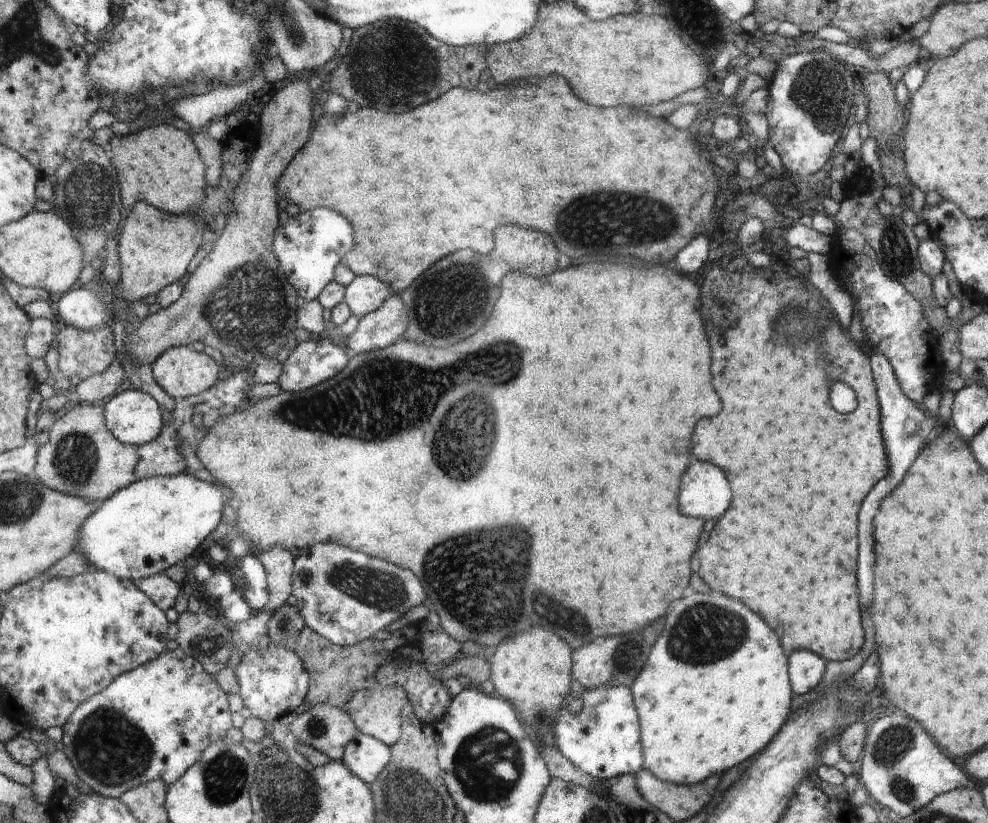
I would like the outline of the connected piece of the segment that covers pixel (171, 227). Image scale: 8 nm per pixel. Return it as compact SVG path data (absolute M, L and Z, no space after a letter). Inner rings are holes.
M243 123L232 130L232 136L229 136L225 143L223 154L224 176L218 186L209 186L207 190L207 199L204 200L200 212L192 214L178 214L164 212L150 202L140 202L136 204L134 212L131 212L126 230L123 230L118 241L121 257L121 281L116 286L120 288L120 294L131 304L139 301L146 301L148 296L158 296L164 288L182 280L192 260L200 252L200 248L205 246L204 229L208 226L214 226L214 221L220 214L229 217L232 214L233 194L240 175L245 169L252 156L256 156L256 149L260 148L261 127L253 127L251 123Z

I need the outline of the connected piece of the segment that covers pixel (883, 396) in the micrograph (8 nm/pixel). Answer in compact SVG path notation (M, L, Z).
M874 351L869 357L878 385L879 405L882 409L883 439L887 447L888 460L892 462L890 464L892 472L888 472L888 476L884 480L880 480L880 484L876 484L876 492L872 492L872 496L868 496L868 500L864 500L864 512L860 512L860 594L862 594L860 602L864 606L868 606L870 598L872 598L872 570L874 570L874 538L872 538L874 526L872 526L872 520L878 514L880 502L902 482L902 478L906 476L906 472L912 466L916 456L925 448L928 436L934 430L936 421L936 417L930 418L928 416L926 418L924 412L902 393L892 366L884 354Z

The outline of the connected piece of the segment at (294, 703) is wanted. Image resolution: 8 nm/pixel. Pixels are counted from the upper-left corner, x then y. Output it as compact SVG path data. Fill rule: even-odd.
M270 642L265 649L244 653L233 670L240 686L239 695L243 706L250 711L251 717L270 724L288 713L296 712L302 706L310 690L310 674L298 656L298 652L274 642Z

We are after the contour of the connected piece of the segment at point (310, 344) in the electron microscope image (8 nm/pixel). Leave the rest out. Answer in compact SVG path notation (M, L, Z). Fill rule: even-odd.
M331 339L302 341L283 363L278 384L284 392L300 392L312 388L348 364L348 356Z

